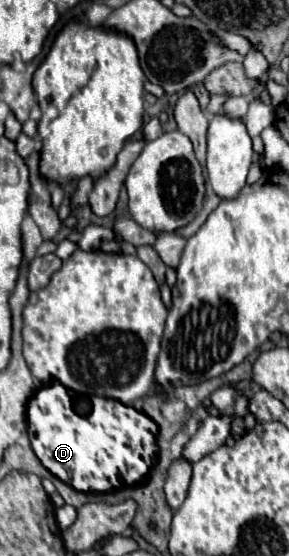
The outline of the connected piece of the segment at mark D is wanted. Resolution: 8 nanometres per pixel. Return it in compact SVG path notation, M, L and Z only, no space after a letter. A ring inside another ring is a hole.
M50 381L42 385L42 389L40 391L36 389L36 393L28 399L26 423L28 423L28 435L30 435L32 449L36 457L42 461L42 465L52 475L56 475L64 483L84 493L90 493L90 491L104 493L104 491L112 491L118 487L136 485L144 481L150 467L156 463L158 425L148 415L116 399L108 399L108 397L96 397L96 395L86 397L84 395L78 401L74 401L68 389L60 385L58 381Z

